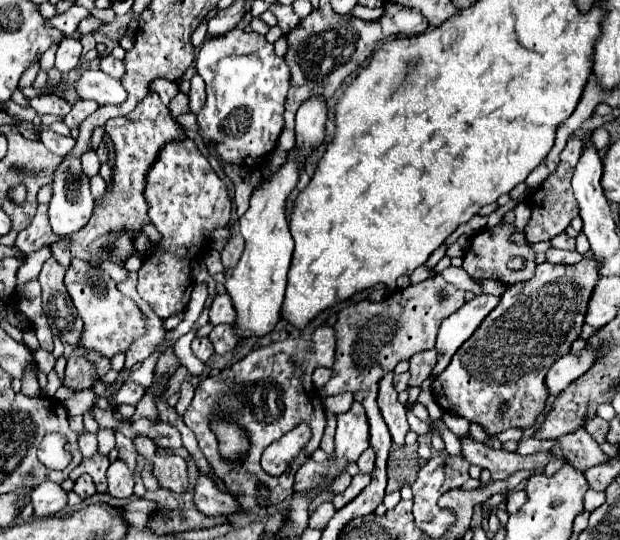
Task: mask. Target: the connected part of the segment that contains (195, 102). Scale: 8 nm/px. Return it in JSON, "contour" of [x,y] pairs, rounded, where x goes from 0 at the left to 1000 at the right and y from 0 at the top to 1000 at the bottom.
{"contour":[[[313,137],[306,152],[310,152],[310,163],[306,163],[306,204],[316,211],[329,196],[329,181],[332,181],[329,148],[326,148],[323,137]]]}

